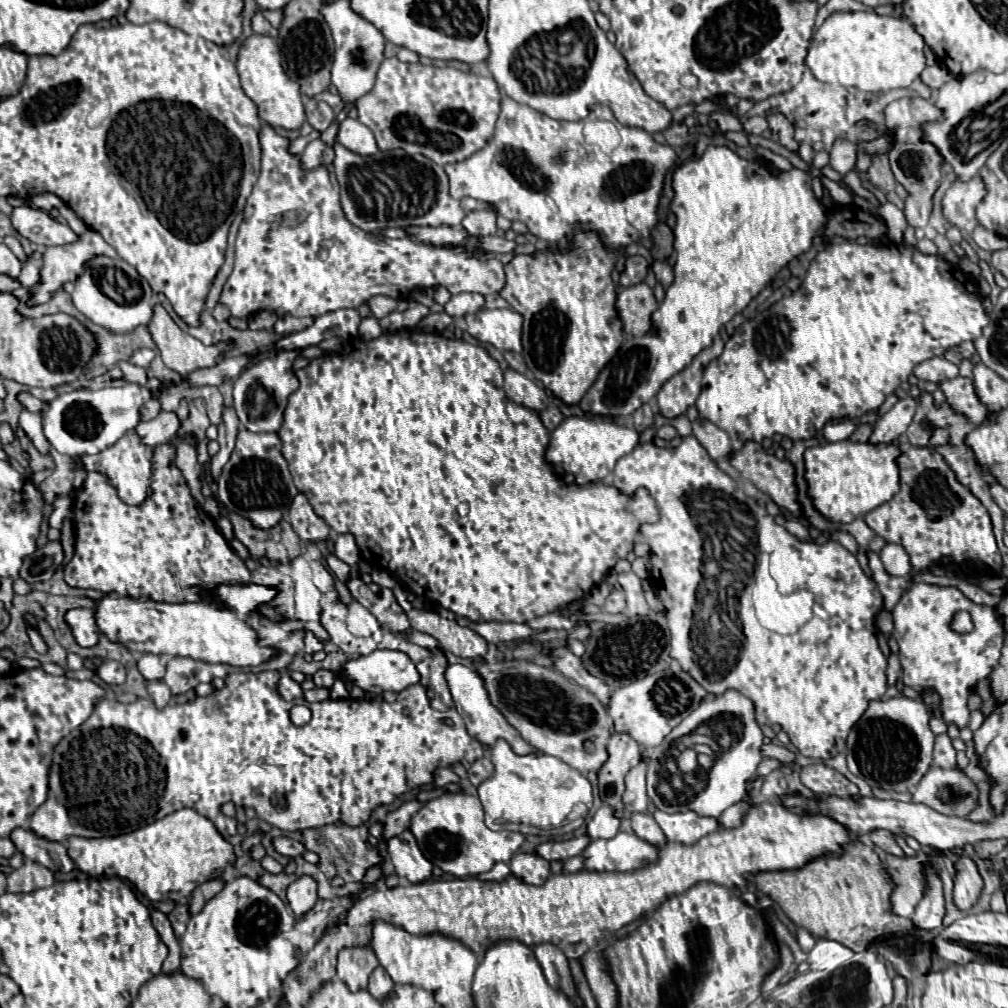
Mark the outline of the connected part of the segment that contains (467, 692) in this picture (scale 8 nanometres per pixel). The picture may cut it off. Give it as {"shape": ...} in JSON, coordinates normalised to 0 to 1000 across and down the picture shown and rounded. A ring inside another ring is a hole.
{"shape":[[[449,659],[443,663],[443,677],[445,677],[445,685],[447,685],[447,690],[449,690],[449,696],[451,696],[451,702],[453,706],[457,708],[457,712],[461,714],[461,720],[463,720],[463,726],[475,734],[479,740],[487,742],[495,732],[503,734],[505,740],[509,742],[511,748],[515,750],[523,750],[523,748],[535,748],[535,744],[527,738],[523,738],[515,726],[501,714],[501,710],[485,696],[485,690],[483,690],[483,685],[479,683],[479,677],[475,675],[473,667],[467,663],[467,661],[457,661],[457,659]]]}

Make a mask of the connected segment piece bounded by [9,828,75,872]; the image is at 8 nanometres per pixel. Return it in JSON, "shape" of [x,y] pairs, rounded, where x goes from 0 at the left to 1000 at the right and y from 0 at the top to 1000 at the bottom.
{"shape":[[[15,821],[9,827],[9,831],[25,851],[41,855],[49,863],[70,865],[74,861],[74,857],[66,849],[64,837],[61,837],[61,835],[51,835],[47,831],[41,831],[29,821]]]}

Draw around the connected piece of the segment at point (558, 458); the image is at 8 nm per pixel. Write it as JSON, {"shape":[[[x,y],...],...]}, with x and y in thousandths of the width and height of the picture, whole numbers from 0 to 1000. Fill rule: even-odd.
{"shape":[[[561,415],[555,425],[547,431],[547,440],[543,446],[543,458],[547,458],[553,466],[564,468],[570,472],[572,480],[594,478],[604,470],[610,458],[624,450],[634,438],[634,429],[630,425],[622,425],[610,419],[594,417],[594,415]]]}

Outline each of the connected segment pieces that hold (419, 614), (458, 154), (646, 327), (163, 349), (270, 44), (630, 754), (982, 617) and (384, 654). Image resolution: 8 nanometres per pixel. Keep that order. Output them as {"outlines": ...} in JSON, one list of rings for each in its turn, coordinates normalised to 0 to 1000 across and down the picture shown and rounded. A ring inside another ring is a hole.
{"outlines":[[[[406,605],[404,609],[408,623],[430,631],[441,647],[449,647],[457,653],[479,653],[483,649],[484,639],[475,629],[465,623],[455,621],[451,615],[438,613],[434,607],[424,605]]],[[[382,58],[374,69],[372,85],[352,105],[356,109],[356,121],[372,133],[378,149],[398,147],[404,153],[420,153],[432,163],[441,165],[461,159],[487,139],[495,103],[495,85],[487,75]]],[[[638,280],[618,286],[612,292],[612,310],[618,317],[618,327],[624,333],[638,333],[648,327],[646,312],[652,306],[648,288]]],[[[154,302],[152,315],[146,325],[164,363],[178,369],[182,375],[195,365],[207,365],[217,359],[219,343],[203,343],[195,335],[182,329],[160,302]]],[[[249,34],[247,38],[243,38],[239,42],[237,54],[235,54],[235,71],[239,77],[239,87],[255,103],[257,117],[263,123],[267,123],[271,127],[279,125],[285,129],[295,129],[301,123],[303,111],[301,111],[297,83],[283,73],[283,69],[279,65],[275,42],[269,36]]],[[[606,728],[604,738],[602,738],[602,756],[594,762],[592,774],[594,774],[594,790],[598,798],[608,802],[610,810],[618,813],[620,810],[620,800],[616,796],[616,790],[620,786],[620,768],[634,758],[634,738],[626,734],[626,730],[614,730]]],[[[904,579],[904,583],[894,591],[890,601],[886,603],[886,631],[894,645],[894,661],[896,661],[896,677],[910,687],[918,683],[928,683],[934,690],[934,708],[939,718],[949,718],[951,722],[957,722],[961,718],[961,702],[959,692],[969,681],[969,677],[977,675],[983,665],[991,659],[993,641],[995,641],[995,623],[991,615],[987,613],[985,605],[981,601],[971,601],[957,593],[949,583],[938,583],[938,581],[924,581],[924,579]],[[959,605],[965,613],[965,625],[959,629],[951,629],[943,623],[943,615],[947,607]]],[[[372,645],[366,651],[356,651],[354,655],[344,657],[340,661],[340,665],[336,667],[336,671],[340,671],[342,675],[358,681],[362,687],[372,687],[372,688],[378,688],[382,685],[398,687],[398,685],[414,679],[416,673],[418,673],[412,659],[408,657],[408,653],[402,647],[396,647],[396,645]]]]}

